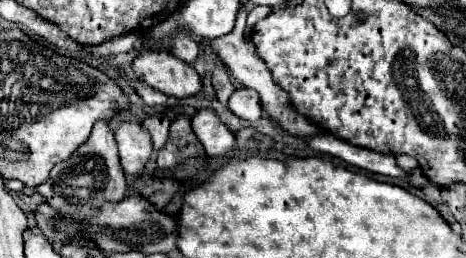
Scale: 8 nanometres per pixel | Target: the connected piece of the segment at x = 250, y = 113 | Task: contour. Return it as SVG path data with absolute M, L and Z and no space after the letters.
M237 88L231 98L229 98L229 110L243 118L243 120L249 120L249 122L255 122L261 118L261 102L257 98L257 92L255 90L249 90L249 88Z

